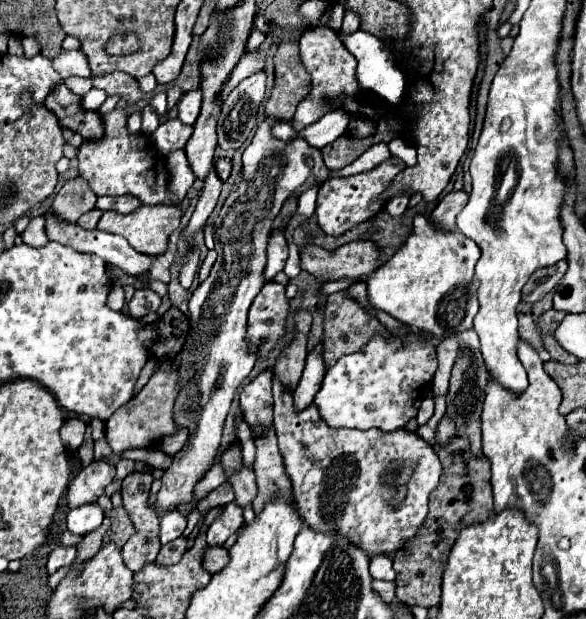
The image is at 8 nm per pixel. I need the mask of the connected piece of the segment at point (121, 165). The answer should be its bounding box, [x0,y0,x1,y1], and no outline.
[78,110,178,206]

